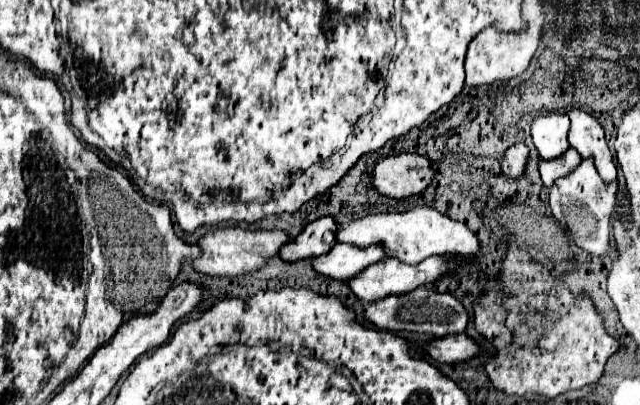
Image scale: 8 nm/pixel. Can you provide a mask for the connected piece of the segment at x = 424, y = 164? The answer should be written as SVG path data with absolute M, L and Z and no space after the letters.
M401 153L379 159L373 169L373 189L385 197L403 199L421 193L433 179L431 161L421 155Z

